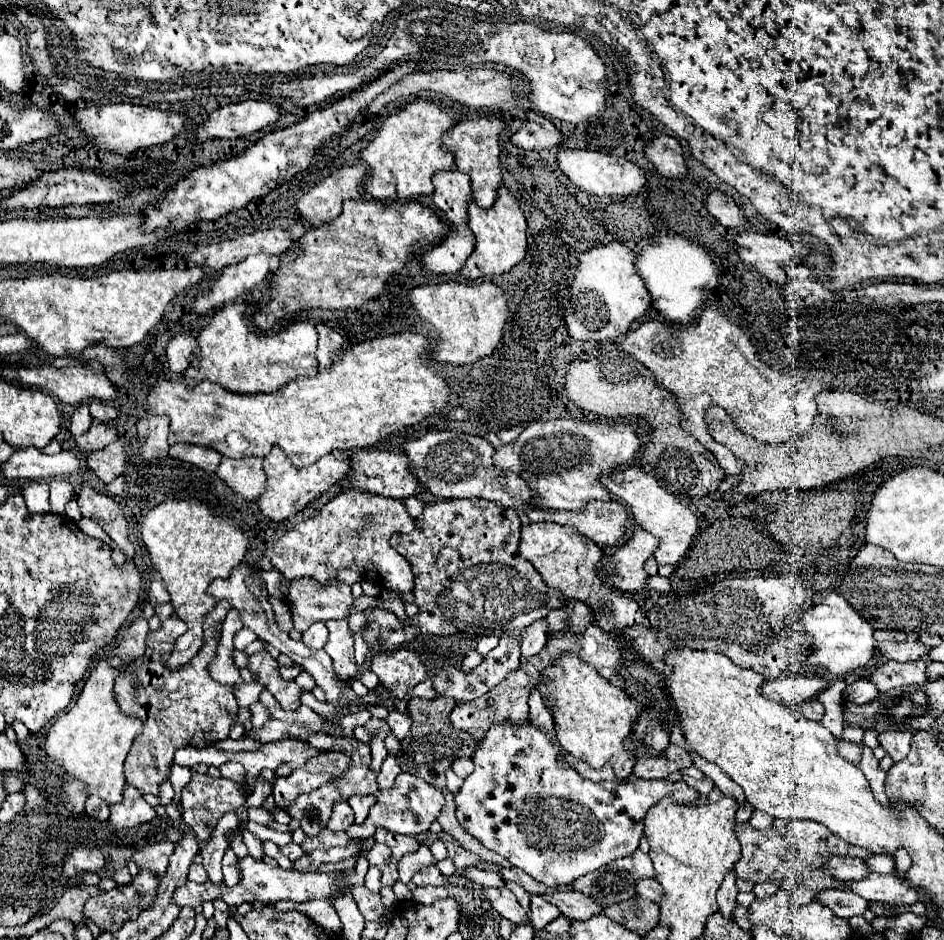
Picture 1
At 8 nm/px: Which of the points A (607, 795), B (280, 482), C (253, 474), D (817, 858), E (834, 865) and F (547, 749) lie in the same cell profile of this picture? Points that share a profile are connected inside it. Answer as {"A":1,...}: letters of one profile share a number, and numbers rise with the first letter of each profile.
{"A":1,"B":2,"C":3,"D":4,"E":5,"F":1}

